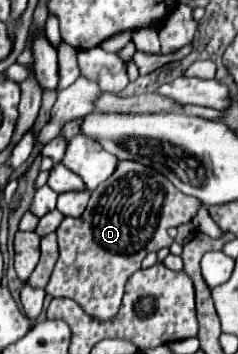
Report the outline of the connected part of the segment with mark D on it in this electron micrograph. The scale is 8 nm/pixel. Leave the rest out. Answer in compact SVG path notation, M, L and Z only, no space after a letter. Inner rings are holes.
M131 160L119 162L117 170L101 186L97 186L97 190L91 192L87 210L79 218L67 216L59 224L57 228L59 260L53 268L53 274L49 278L45 292L53 298L65 296L75 300L89 316L95 316L99 320L113 318L121 306L123 286L131 278L131 274L135 274L141 268L143 258L149 252L157 252L169 246L173 240L169 238L167 230L191 222L199 208L201 208L201 202L197 198L181 194L163 174L157 174L157 170L141 166Z

